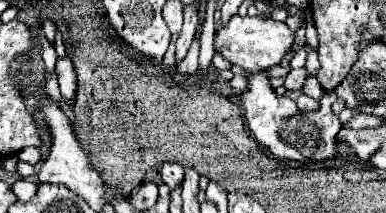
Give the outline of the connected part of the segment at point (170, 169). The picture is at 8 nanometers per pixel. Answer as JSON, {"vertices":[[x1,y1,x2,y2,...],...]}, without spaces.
{"vertices":[[167,162,167,164,163,164,163,168,161,168,161,178,163,178,163,182,171,188,171,190,175,190,175,188,179,188,181,184,183,184,183,168,181,166,175,166,175,164,171,164,171,162]]}

